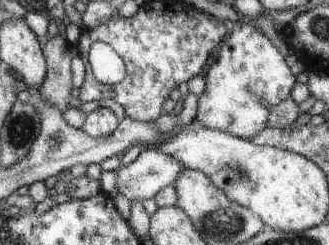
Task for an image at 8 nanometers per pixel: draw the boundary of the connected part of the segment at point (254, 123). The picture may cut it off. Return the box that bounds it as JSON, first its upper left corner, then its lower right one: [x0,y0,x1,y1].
[195,20,295,140]

